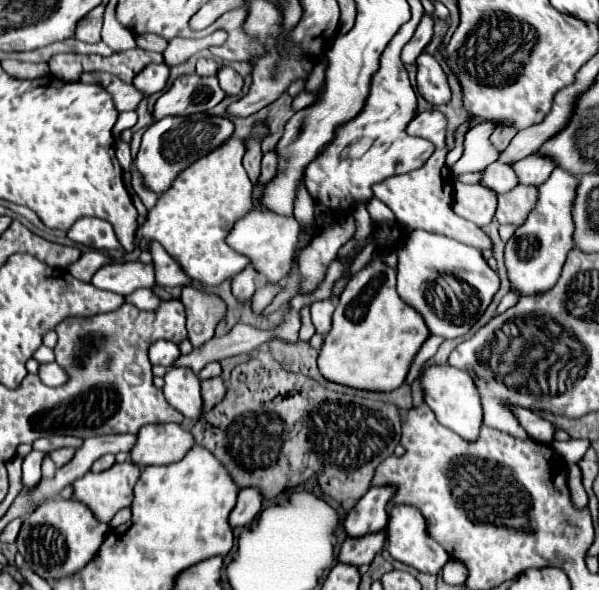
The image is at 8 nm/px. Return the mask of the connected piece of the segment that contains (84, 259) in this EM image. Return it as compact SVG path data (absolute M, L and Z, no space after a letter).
M87 251L73 265L69 265L67 269L76 279L89 283L95 272L110 261L111 257L103 255L101 251Z

